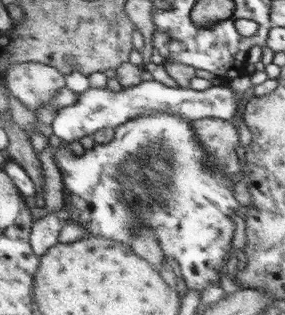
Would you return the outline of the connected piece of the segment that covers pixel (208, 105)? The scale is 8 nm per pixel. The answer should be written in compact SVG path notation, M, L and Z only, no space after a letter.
M156 80L143 82L141 85L123 87L121 91L106 88L89 88L80 94L79 103L61 109L54 121L54 133L63 143L80 148L85 137L94 136L105 127L113 127L116 131L128 121L144 115L156 113L176 113L190 121L203 118L238 119L239 97L227 83L197 91L192 88L173 88Z

